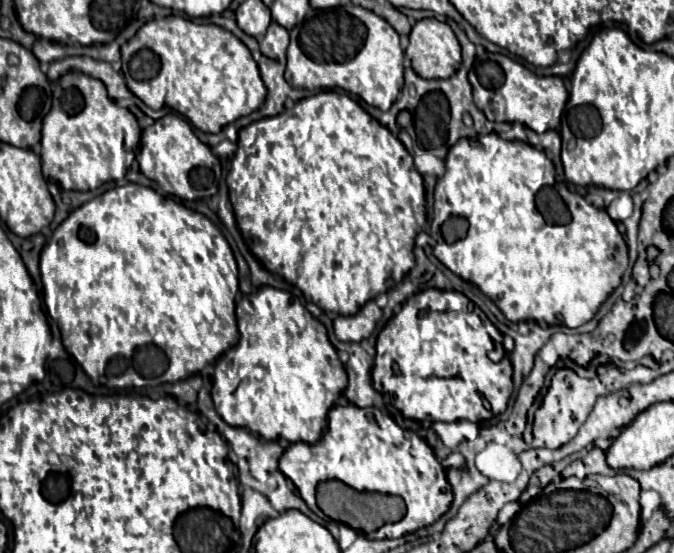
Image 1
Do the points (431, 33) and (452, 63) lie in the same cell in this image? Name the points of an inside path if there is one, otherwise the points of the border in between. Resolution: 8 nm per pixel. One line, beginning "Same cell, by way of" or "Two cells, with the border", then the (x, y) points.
Same cell, by way of (450, 62)

